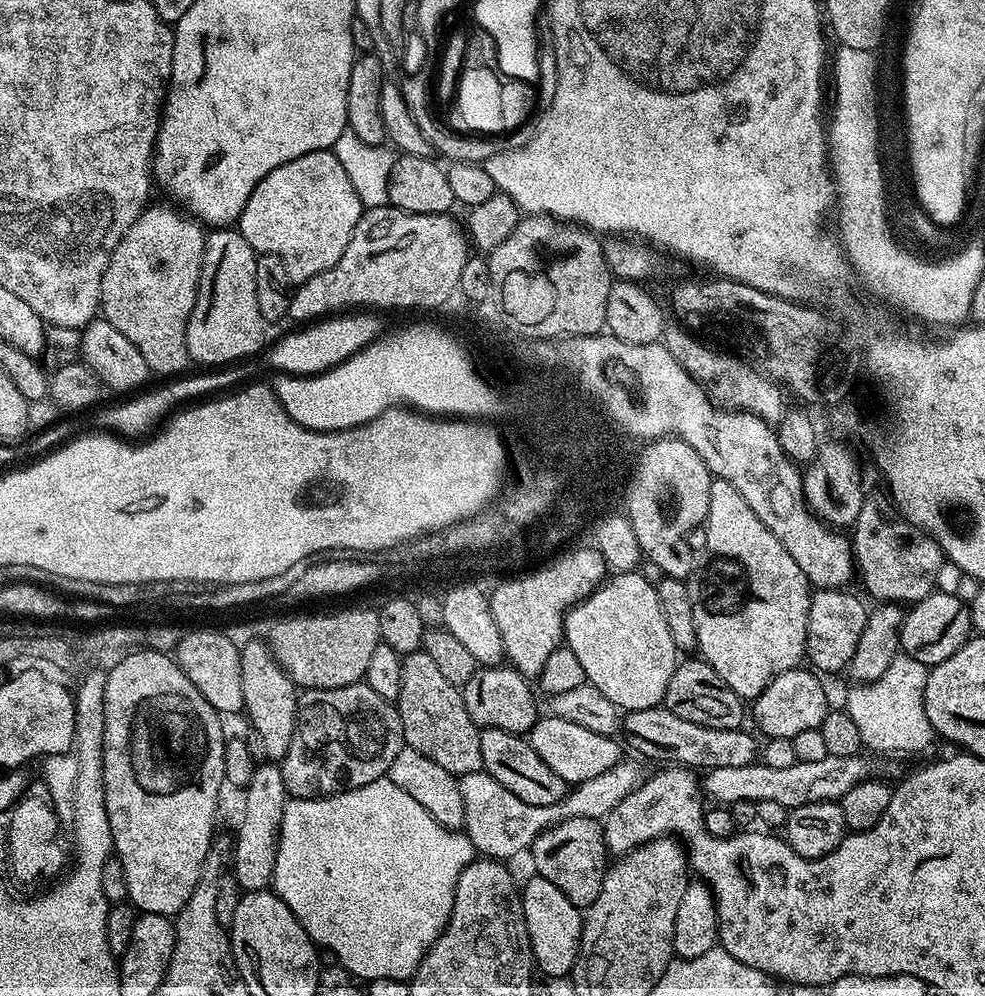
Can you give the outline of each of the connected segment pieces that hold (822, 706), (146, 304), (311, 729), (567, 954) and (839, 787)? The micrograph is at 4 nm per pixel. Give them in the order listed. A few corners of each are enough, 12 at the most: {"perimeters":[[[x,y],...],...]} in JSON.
{"perimeters":[[[815,671],[778,674],[751,701],[765,737],[819,728],[830,704]],[[145,208],[106,274],[100,312],[149,373],[190,364],[186,322],[206,228]],[[361,682],[296,701],[284,791],[317,800],[385,779],[395,703]],[[535,874],[520,901],[535,967],[567,977],[584,929],[554,882]],[[867,755],[707,769],[720,806],[839,802],[873,775]]]}

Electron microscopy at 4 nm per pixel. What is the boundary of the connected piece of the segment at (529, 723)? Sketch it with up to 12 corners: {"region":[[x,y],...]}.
{"region":[[477,667],[462,689],[480,728],[527,734],[538,719],[529,677]]}

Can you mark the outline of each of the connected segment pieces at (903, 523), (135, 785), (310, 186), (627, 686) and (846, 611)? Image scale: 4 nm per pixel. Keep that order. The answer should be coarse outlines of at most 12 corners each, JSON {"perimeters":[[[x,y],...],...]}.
{"perimeters":[[[865,499],[850,532],[873,601],[937,591],[946,557],[927,532]],[[167,652],[104,678],[104,809],[137,913],[214,848],[226,728]],[[335,151],[270,170],[238,230],[293,285],[330,270],[364,204]],[[609,575],[564,618],[585,681],[663,705],[678,653],[656,585]],[[848,590],[812,592],[806,656],[843,673],[869,609]]]}

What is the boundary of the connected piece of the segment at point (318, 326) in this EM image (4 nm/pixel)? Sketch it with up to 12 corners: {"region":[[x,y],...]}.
{"region":[[354,310],[305,325],[267,349],[285,375],[319,375],[385,331]]}

